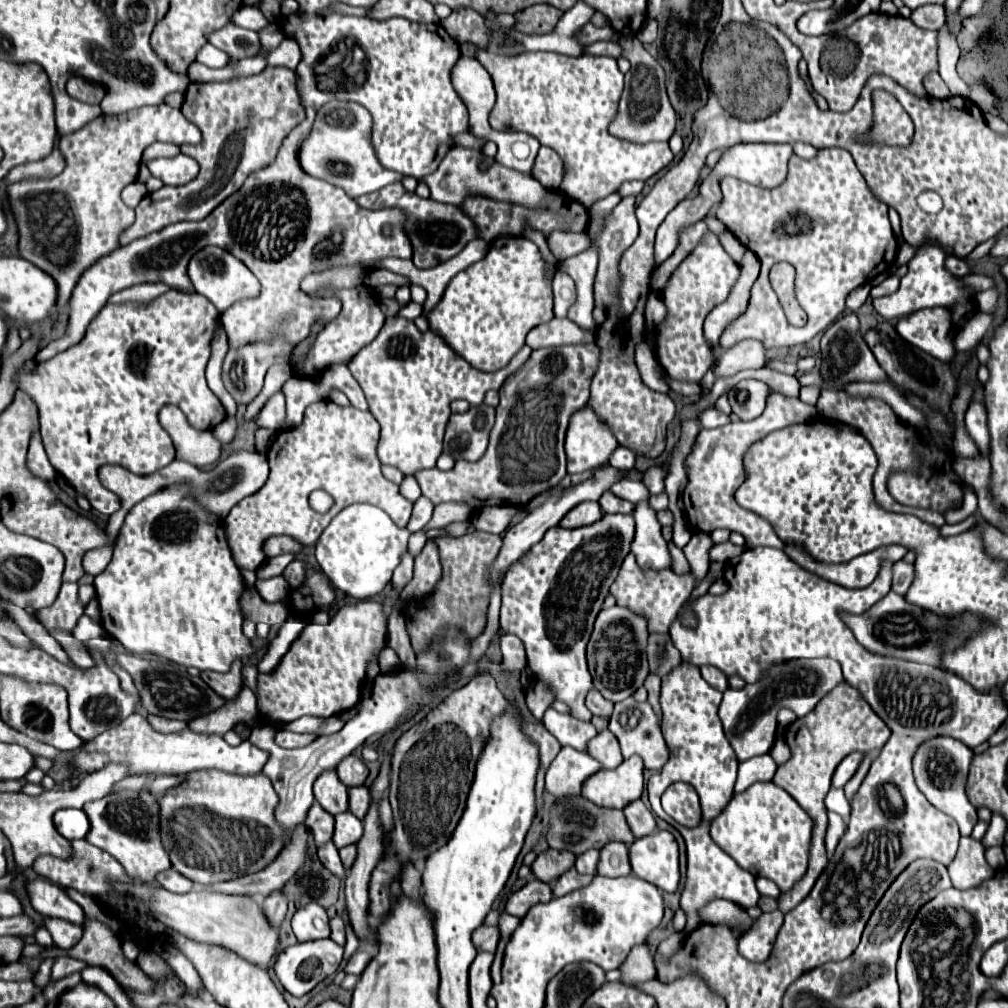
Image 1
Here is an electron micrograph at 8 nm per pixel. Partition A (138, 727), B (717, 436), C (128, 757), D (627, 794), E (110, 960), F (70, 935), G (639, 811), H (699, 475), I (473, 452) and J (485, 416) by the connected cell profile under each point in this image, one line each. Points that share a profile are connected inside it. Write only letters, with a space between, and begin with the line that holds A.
A C
B H
D
E
F
G
I J

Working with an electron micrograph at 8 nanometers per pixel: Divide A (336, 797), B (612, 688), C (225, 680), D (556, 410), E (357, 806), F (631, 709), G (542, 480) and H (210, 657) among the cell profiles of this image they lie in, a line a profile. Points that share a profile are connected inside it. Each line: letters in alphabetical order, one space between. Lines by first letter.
A
B
C
D G
E
F
H

